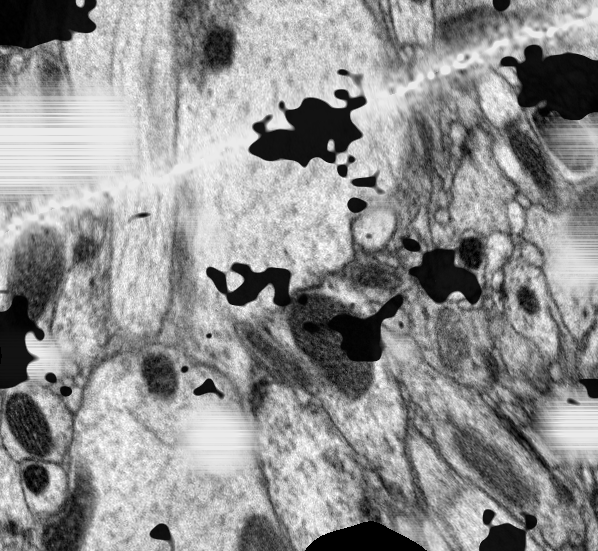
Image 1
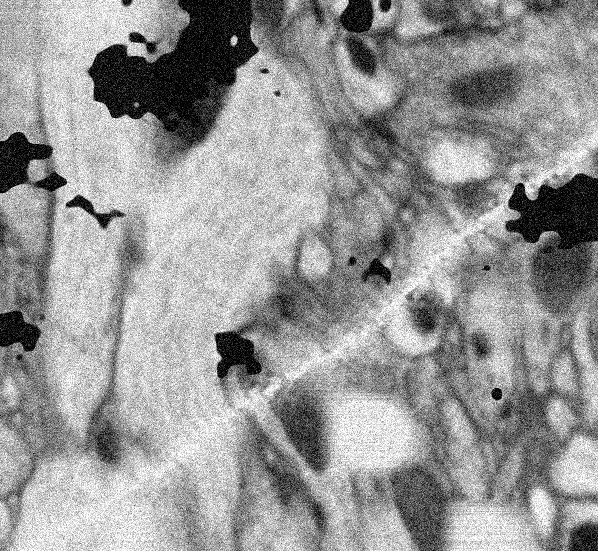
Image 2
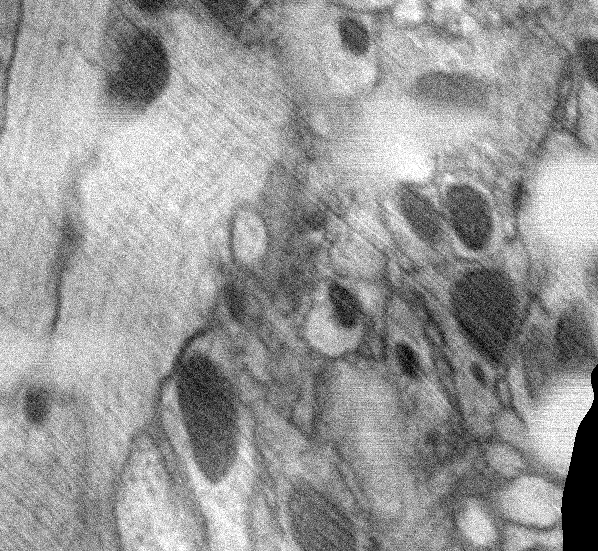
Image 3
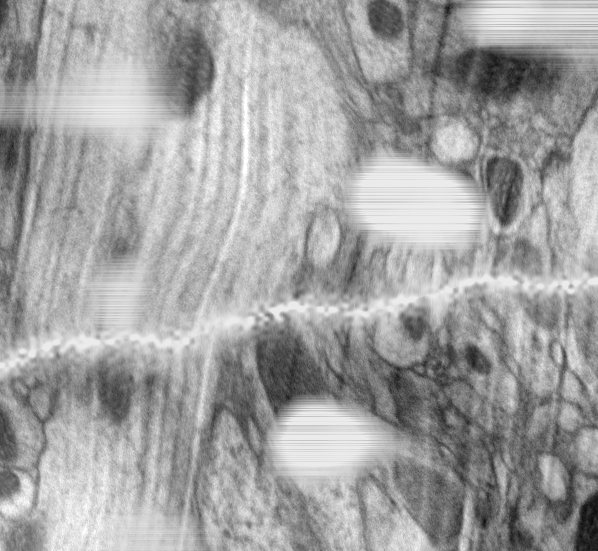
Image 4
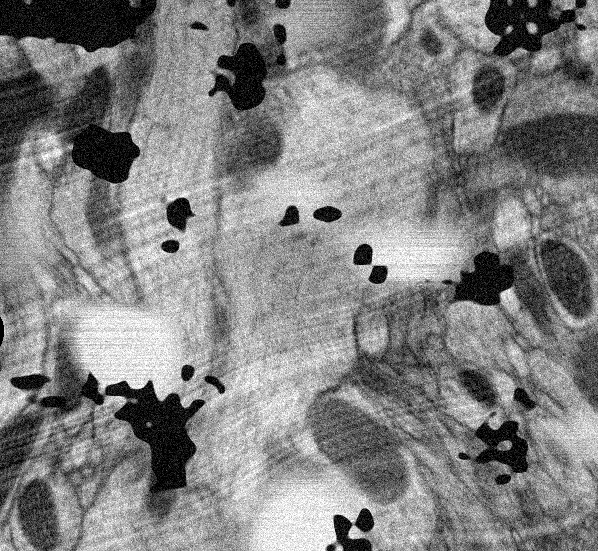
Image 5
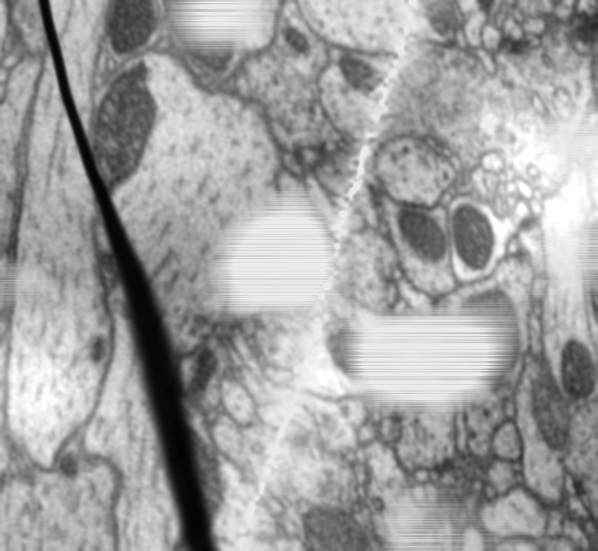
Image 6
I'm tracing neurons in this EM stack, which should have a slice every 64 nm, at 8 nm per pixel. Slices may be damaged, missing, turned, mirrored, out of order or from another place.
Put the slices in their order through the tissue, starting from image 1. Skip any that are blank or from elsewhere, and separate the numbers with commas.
1, 5, 4, 3, 2, 6

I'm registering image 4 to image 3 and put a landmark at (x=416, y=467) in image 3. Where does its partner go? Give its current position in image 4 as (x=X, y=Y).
(x=498, y=437)

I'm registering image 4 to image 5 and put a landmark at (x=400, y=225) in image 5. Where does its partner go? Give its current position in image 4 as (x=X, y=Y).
(x=337, y=151)

